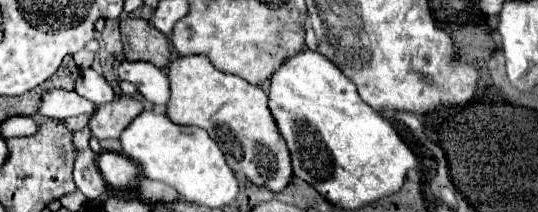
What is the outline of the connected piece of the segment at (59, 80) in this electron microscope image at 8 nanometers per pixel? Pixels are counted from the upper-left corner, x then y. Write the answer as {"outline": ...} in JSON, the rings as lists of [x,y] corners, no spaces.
{"outline":[[[68,56],[62,66],[56,70],[56,74],[50,78],[50,82],[46,82],[46,90],[54,90],[54,88],[64,88],[64,90],[74,90],[74,82],[78,78],[80,70],[74,64],[72,56]]]}

